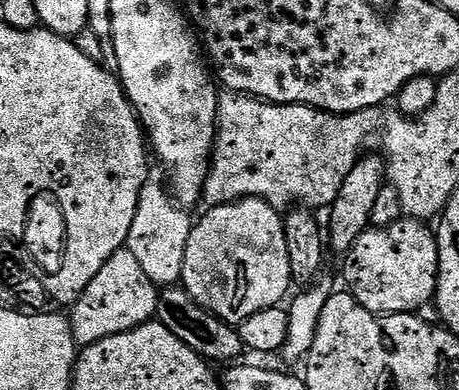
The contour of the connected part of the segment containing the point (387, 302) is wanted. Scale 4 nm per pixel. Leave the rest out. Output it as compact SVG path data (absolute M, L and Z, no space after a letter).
M403 217L387 227L370 227L344 257L349 294L374 315L409 315L435 298L438 240L421 219Z

